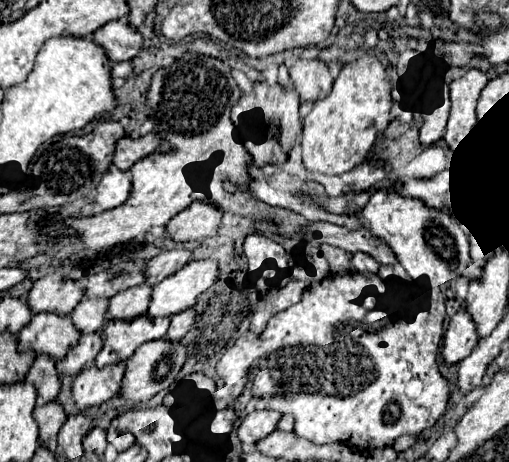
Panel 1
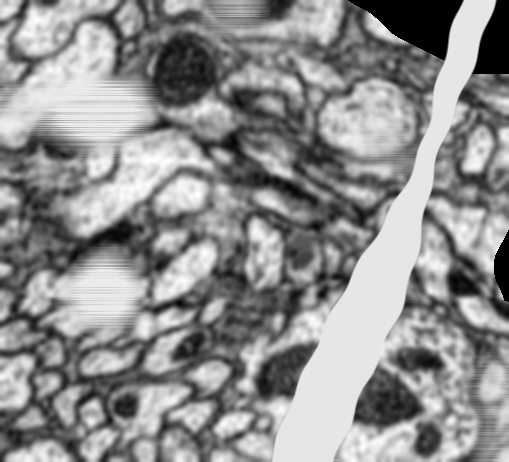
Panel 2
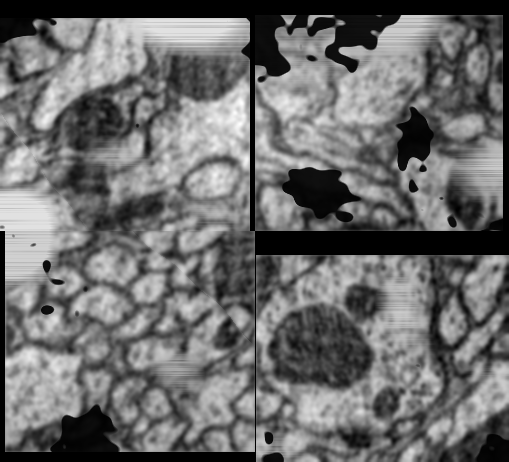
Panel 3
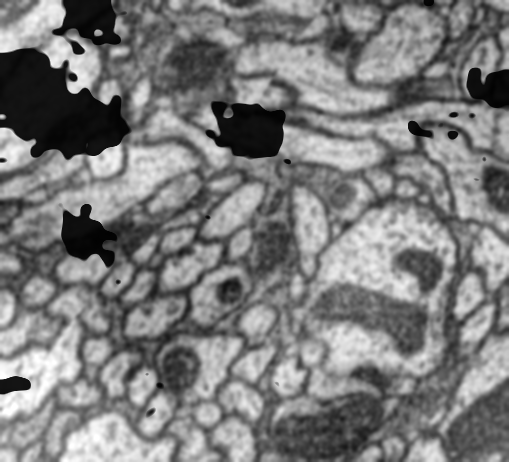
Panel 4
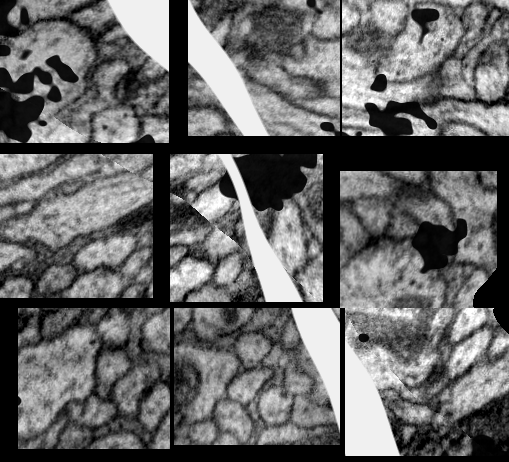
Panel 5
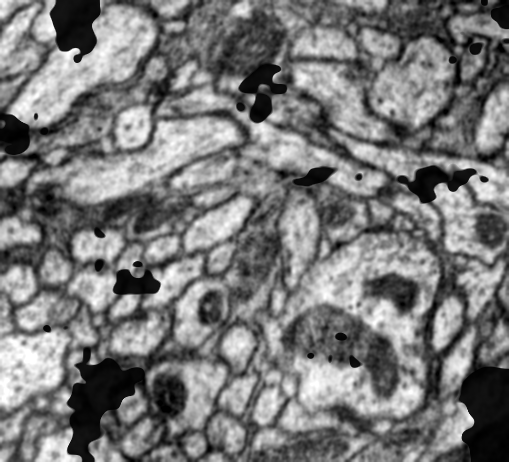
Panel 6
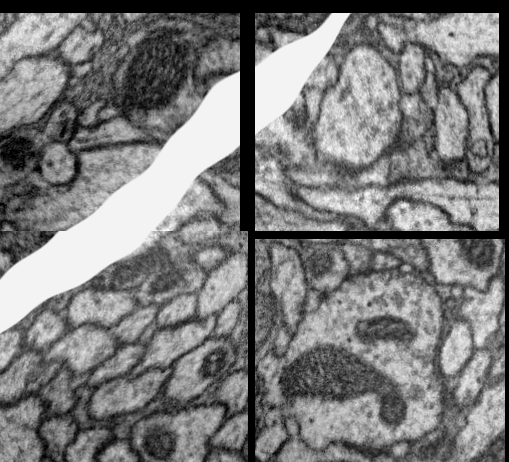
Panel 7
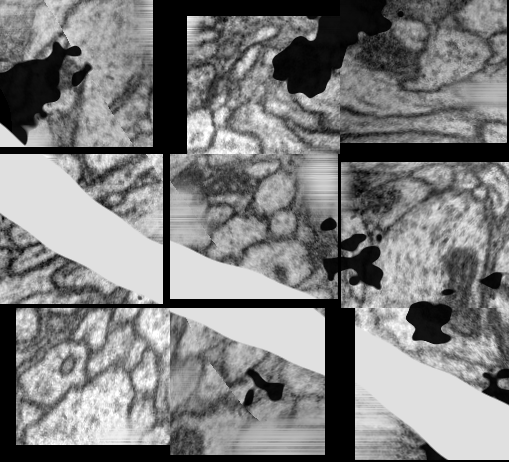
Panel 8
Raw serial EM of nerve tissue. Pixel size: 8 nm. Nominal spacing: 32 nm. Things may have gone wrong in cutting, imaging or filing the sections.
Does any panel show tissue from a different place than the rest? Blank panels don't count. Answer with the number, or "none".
none

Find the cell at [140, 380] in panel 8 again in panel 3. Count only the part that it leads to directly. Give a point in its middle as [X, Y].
[95, 342]

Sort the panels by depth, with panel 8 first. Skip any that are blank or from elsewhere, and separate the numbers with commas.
8, 5, 4, 6, 7, 2, 1, 3

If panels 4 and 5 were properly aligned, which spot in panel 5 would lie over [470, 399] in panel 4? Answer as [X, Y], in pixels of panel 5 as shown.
[458, 413]

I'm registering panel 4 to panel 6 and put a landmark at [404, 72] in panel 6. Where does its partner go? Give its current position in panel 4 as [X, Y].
[387, 39]

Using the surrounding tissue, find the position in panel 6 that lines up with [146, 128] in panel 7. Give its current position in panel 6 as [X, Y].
[226, 95]

